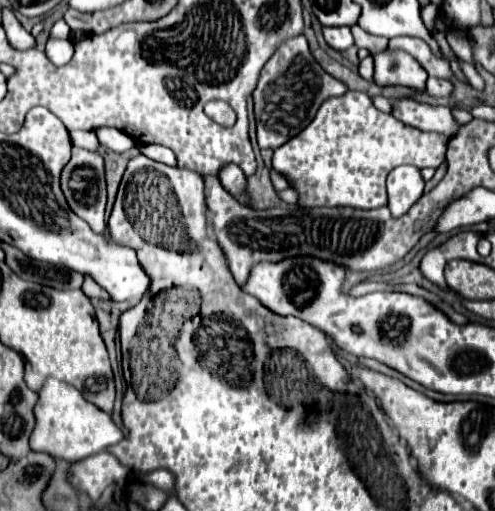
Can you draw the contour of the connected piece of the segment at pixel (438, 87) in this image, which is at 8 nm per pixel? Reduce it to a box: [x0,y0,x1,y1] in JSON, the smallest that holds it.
[427,77,455,97]

